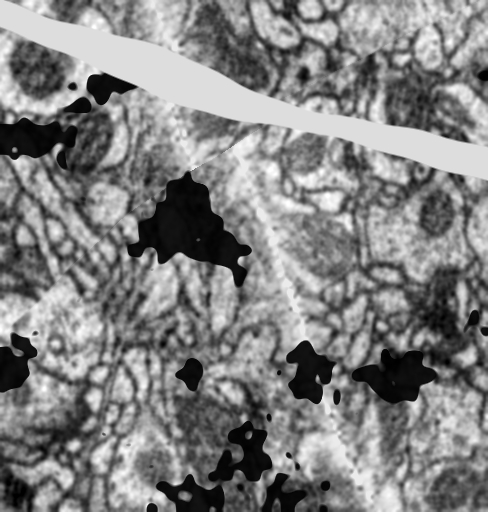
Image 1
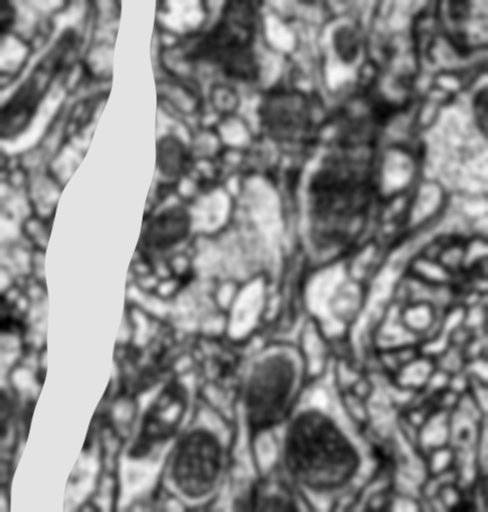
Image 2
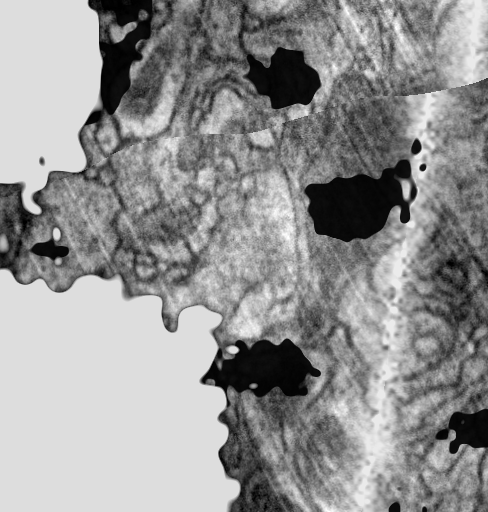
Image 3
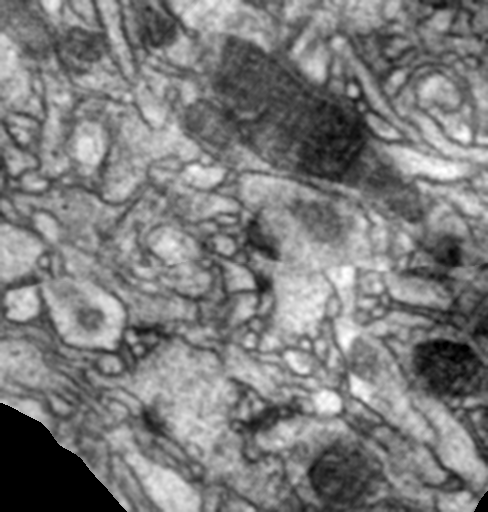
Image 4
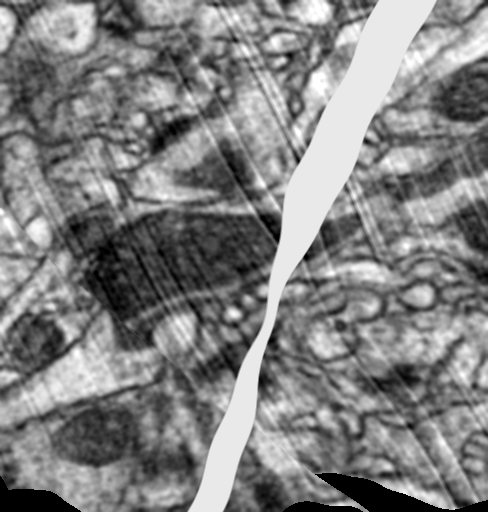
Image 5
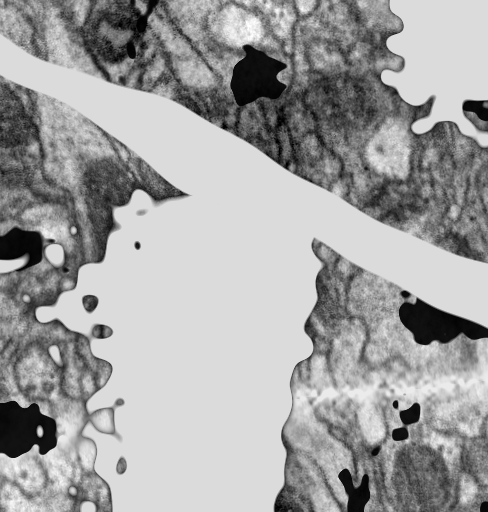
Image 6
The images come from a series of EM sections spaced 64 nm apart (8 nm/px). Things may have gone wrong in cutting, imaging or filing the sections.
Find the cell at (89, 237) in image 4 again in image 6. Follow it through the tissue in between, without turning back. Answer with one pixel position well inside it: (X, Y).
(321, 55)

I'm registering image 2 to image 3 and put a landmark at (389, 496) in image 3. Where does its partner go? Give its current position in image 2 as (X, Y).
(390, 468)

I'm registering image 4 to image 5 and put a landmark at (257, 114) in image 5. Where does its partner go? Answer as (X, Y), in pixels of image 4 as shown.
(302, 286)

